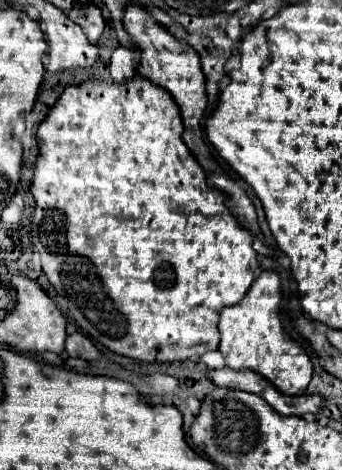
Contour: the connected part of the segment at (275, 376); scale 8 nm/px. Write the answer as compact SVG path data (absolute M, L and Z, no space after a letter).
M263 271L247 291L247 295L221 311L219 319L219 331L221 331L221 343L219 351L225 357L227 367L231 369L251 369L259 375L263 375L275 389L279 389L283 395L299 395L307 389L311 375L313 375L313 363L307 355L307 349L301 347L301 343L293 341L289 333L285 331L281 323L281 283L279 275L275 271Z

